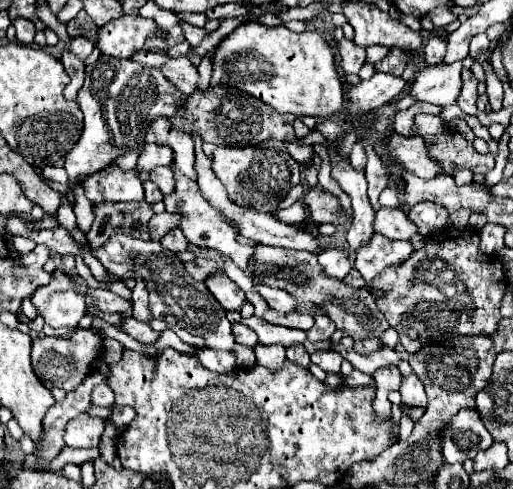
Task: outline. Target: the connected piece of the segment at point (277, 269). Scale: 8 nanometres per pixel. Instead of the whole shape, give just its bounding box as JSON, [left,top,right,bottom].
[255,245,389,341]

